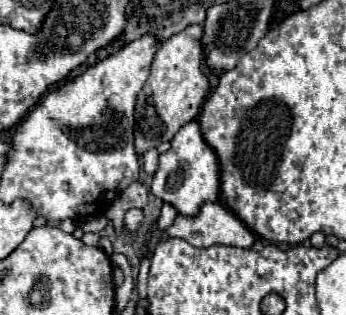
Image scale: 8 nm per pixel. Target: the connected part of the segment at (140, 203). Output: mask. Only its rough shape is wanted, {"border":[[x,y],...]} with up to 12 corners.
{"border":[[131,182],[107,210],[115,230],[123,230],[129,208],[147,206],[147,188]]}

